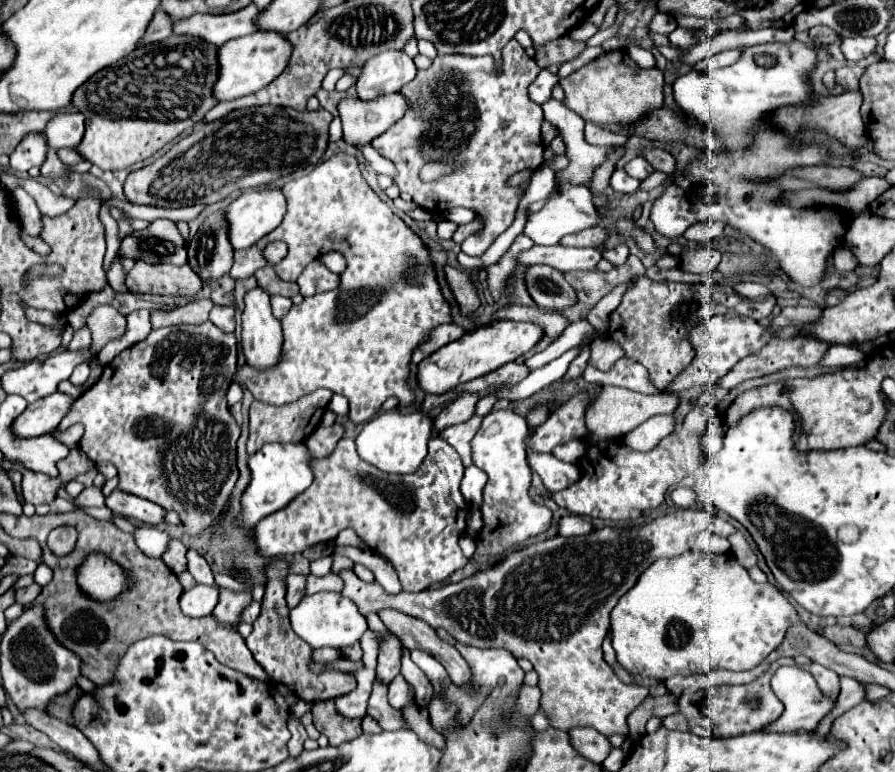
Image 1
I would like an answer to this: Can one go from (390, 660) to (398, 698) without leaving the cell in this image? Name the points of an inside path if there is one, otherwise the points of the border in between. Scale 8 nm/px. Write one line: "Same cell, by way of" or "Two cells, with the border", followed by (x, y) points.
Two cells, with the border (387, 687), (389, 687), (389, 685), (392, 683), (392, 680), (394, 680), (394, 678), (396, 678), (398, 674), (401, 674)

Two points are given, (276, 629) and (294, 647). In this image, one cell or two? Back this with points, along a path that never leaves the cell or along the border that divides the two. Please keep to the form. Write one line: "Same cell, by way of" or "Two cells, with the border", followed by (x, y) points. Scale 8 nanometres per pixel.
Same cell, by way of (281, 643)

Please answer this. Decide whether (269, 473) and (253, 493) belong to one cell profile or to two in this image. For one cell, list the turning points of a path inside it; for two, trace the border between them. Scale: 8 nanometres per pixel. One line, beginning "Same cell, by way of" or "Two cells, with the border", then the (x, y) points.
Same cell, by way of (265, 485)

